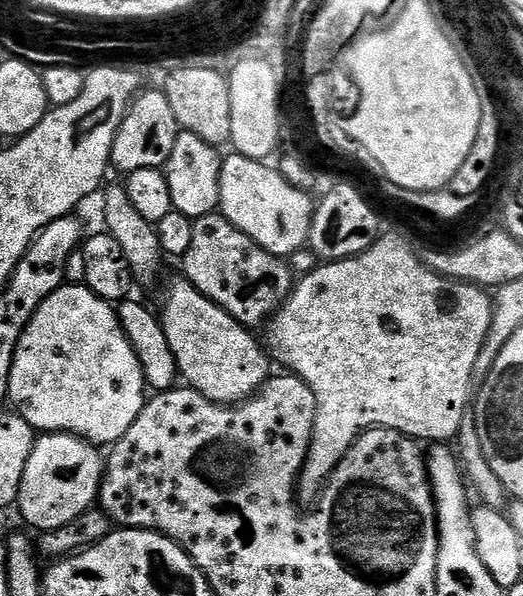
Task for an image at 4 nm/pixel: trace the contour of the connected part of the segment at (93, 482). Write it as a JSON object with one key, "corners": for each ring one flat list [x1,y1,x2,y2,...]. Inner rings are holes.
{"corners":[[43,433,38,436,33,445,33,453,29,453,29,465,25,465,25,473,21,477,21,489,19,490,19,502,17,511,23,514,23,519,31,527,36,527,36,532,42,533,52,531,53,529,61,529,61,525,69,525,77,517,81,517,86,511,92,510,96,506,99,497,99,487,103,484,103,468,105,466,105,455,96,444,88,443,85,439,80,439,77,435,69,435,66,433]]}

